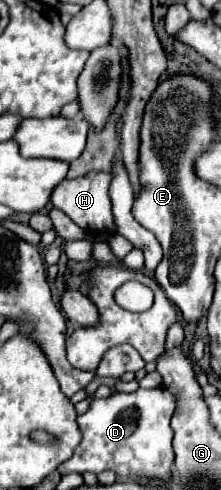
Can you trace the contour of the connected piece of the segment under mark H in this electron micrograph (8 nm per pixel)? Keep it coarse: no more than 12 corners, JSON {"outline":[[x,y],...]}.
{"outline":[[110,174],[64,180],[52,204],[92,232],[114,230]]}

